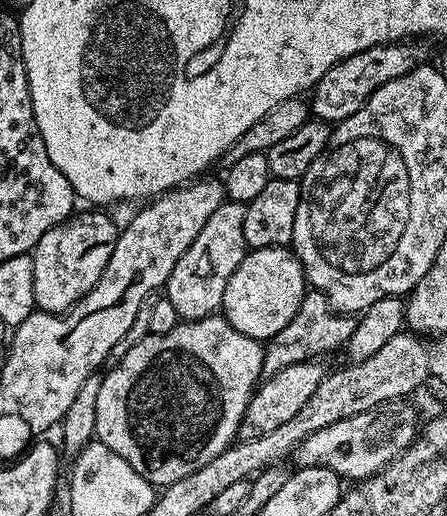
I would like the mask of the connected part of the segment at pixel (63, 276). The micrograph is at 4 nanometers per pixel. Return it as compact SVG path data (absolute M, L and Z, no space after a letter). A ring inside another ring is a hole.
M79 210L60 225L48 229L33 249L34 305L39 311L60 315L72 304L79 303L92 285L100 281L104 265L108 265L108 257L112 257L112 249L116 249L119 224L114 224L113 217L102 212L105 210L86 210L90 211Z

